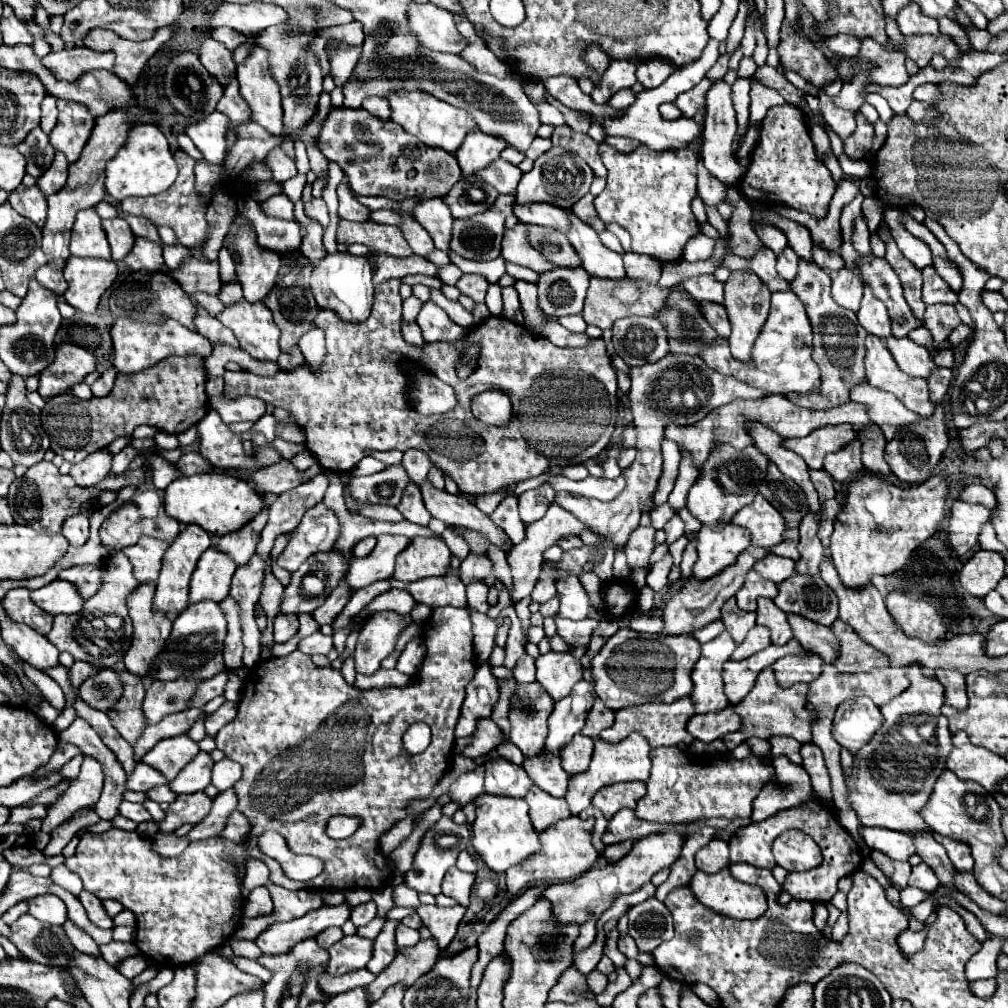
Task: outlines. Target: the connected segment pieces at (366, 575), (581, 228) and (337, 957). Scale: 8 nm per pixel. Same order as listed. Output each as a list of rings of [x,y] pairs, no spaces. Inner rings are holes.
[[[380,535],[374,551],[364,559],[350,559],[350,569],[346,573],[346,583],[350,585],[350,593],[380,581],[388,579],[394,573],[396,555],[410,543],[408,537],[402,535]]]
[[[572,211],[570,213],[570,243],[574,251],[578,253],[582,267],[592,275],[600,279],[624,279],[626,269],[622,263],[622,255],[604,247],[594,233],[594,229],[586,223],[582,223]]]
[[[358,935],[342,937],[338,943],[334,943],[328,953],[332,957],[332,963],[328,963],[326,975],[328,977],[340,977],[344,973],[358,971],[366,965],[370,959],[370,939],[362,939]]]

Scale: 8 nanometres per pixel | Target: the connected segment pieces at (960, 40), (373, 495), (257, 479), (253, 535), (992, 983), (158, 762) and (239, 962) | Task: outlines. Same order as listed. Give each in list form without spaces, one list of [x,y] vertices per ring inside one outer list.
[[[947,17],[938,19],[939,31],[956,42],[961,52],[968,52],[971,49],[969,38],[966,32],[954,21]]]
[[[390,465],[380,473],[366,475],[366,477],[352,477],[350,479],[350,491],[360,501],[370,503],[388,503],[398,505],[406,485],[410,483],[410,477],[402,465]]]
[[[282,459],[276,465],[258,469],[258,473],[254,473],[254,483],[258,485],[260,491],[280,495],[284,491],[290,491],[290,489],[294,489],[294,487],[298,487],[298,485],[314,479],[320,471],[322,469],[318,465],[312,465],[310,469],[300,471],[290,461]]]
[[[262,493],[262,499],[264,499],[264,509],[252,521],[248,521],[242,529],[226,533],[214,541],[218,545],[218,549],[224,549],[224,553],[230,553],[234,557],[236,565],[246,563],[256,553],[260,531],[264,529],[264,525],[268,521],[268,499],[270,497],[266,493]]]
[[[982,979],[982,981],[974,981],[974,983],[970,983],[972,993],[974,993],[976,997],[980,997],[980,999],[990,999],[990,997],[994,995],[996,987],[998,987],[996,979]]]
[[[178,735],[170,739],[158,741],[144,757],[142,761],[150,767],[158,769],[166,777],[174,779],[180,769],[190,763],[200,753],[200,747],[196,741],[192,741],[188,735]]]
[[[233,956],[232,962],[236,965],[241,971],[258,976],[265,983],[270,981],[272,978],[272,971],[262,967],[256,960],[248,959],[245,957]]]

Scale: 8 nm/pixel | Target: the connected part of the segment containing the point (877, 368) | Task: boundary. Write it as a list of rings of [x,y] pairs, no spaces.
[[[868,335],[866,339],[866,381],[876,389],[894,393],[910,411],[920,417],[932,417],[934,405],[930,401],[930,391],[926,379],[910,377],[902,373],[888,347],[880,337]]]

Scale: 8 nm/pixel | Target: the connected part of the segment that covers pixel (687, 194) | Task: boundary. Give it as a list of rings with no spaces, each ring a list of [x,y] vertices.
[[[698,141],[686,145],[684,149],[666,149],[666,151],[652,151],[646,145],[638,145],[632,153],[608,151],[608,145],[600,143],[598,153],[608,169],[608,177],[606,177],[606,189],[594,199],[598,217],[604,223],[618,223],[620,227],[624,227],[632,237],[632,251],[650,255],[660,261],[680,259],[686,241],[700,233],[698,221],[690,213],[690,201],[692,197],[697,196],[697,167],[700,161],[698,151],[700,151]]]

